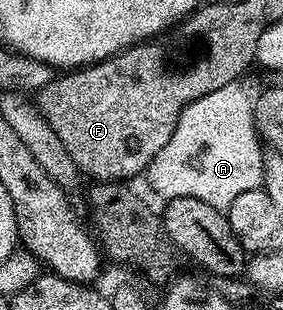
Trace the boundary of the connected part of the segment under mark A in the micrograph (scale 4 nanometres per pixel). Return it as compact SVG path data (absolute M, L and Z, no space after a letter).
M241 81L224 84L224 88L216 88L216 92L208 92L208 96L200 96L200 100L192 100L192 104L188 104L188 108L180 112L176 132L172 132L168 144L164 144L160 152L156 152L148 171L150 186L162 197L162 200L192 196L224 212L232 204L232 200L240 196L240 192L252 192L263 185L266 177L266 159L263 143L254 126L255 99L242 85Z

